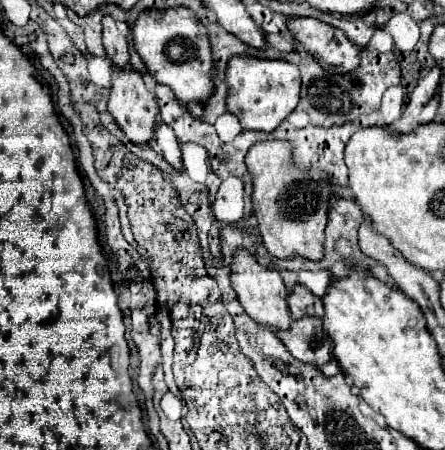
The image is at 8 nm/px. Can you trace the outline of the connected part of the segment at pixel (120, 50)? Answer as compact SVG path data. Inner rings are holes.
M103 17L103 45L105 45L107 57L113 61L113 65L117 69L125 69L129 65L127 39L119 33L119 29L111 17Z

